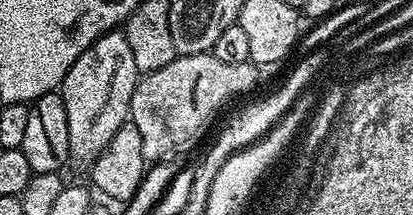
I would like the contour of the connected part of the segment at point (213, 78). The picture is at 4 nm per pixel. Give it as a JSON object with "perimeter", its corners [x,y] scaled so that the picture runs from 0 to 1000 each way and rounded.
{"perimeter":[[[487,242],[472,260],[429,256],[407,307],[351,340],[320,437],[310,558],[339,605],[356,753],[448,730],[448,707],[465,702],[489,647],[496,656],[499,609],[521,591],[518,553],[535,530],[538,498],[610,423],[625,335],[608,293],[533,288],[508,242]]]}

